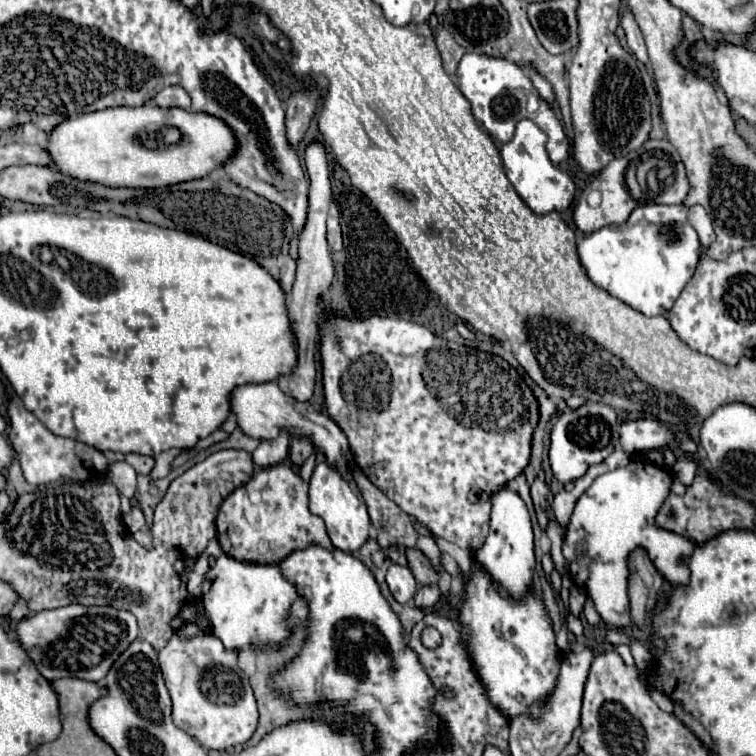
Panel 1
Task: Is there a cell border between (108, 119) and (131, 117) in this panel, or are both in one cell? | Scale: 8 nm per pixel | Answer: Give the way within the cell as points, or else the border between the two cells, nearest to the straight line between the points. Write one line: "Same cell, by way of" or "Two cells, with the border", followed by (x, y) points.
Same cell, by way of (119, 121)

